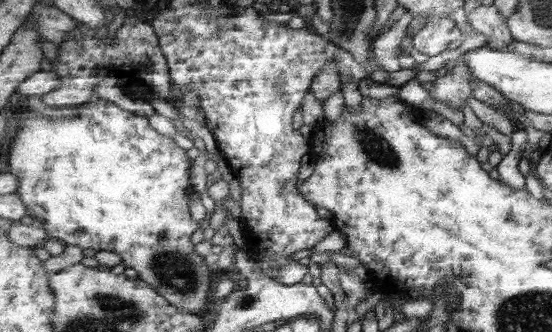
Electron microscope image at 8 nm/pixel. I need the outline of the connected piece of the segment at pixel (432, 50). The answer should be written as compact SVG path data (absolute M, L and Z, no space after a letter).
M447 17L428 22L423 29L415 32L412 43L413 48L423 55L439 56L449 48L451 42L463 39L463 32L457 28L457 22Z

